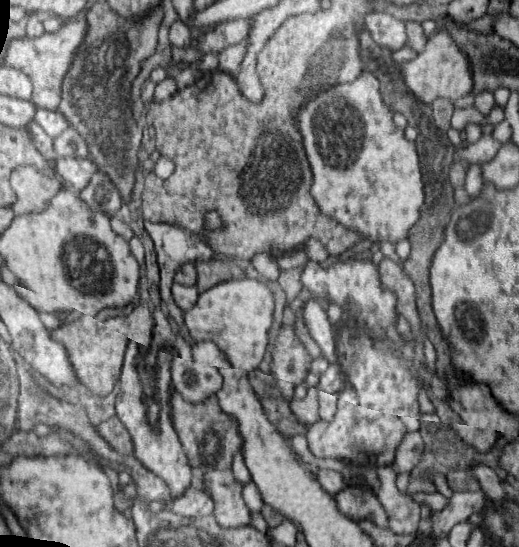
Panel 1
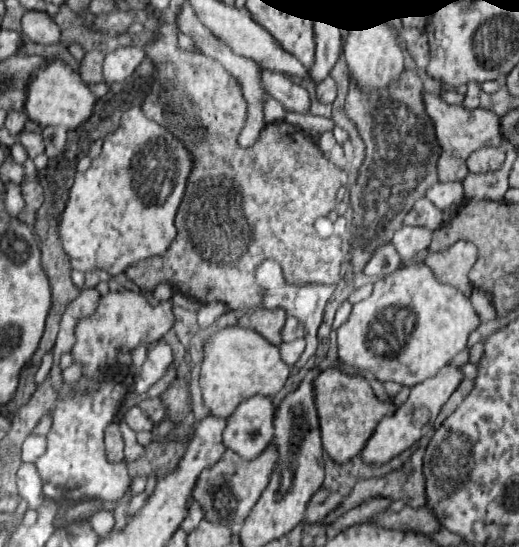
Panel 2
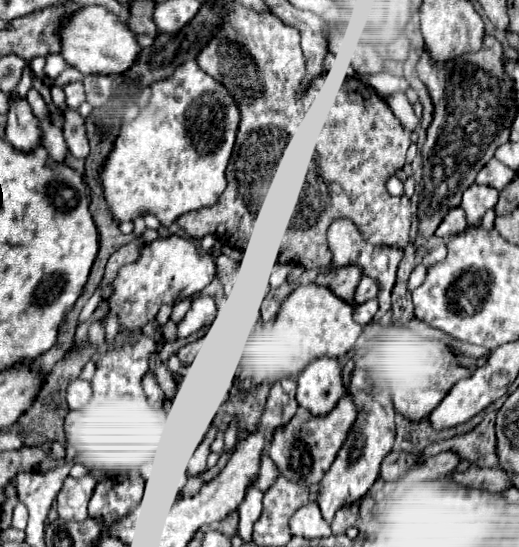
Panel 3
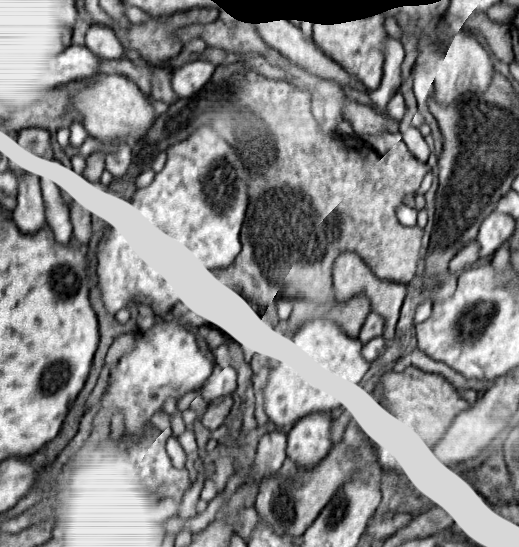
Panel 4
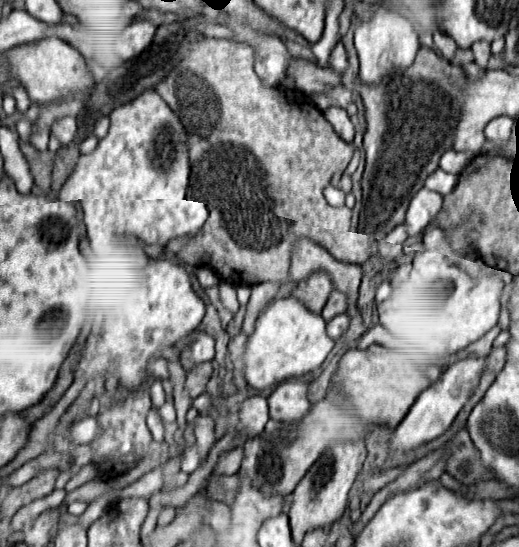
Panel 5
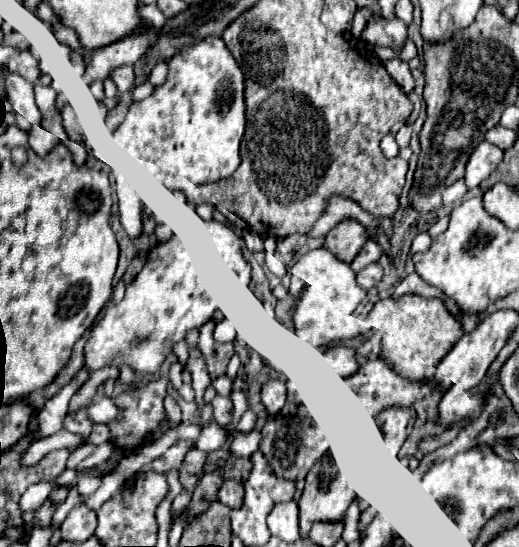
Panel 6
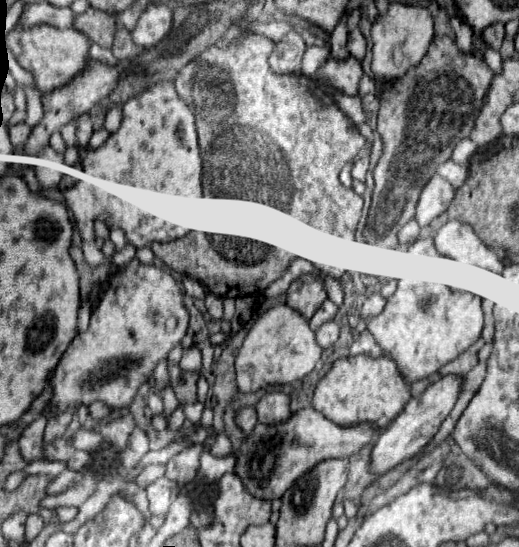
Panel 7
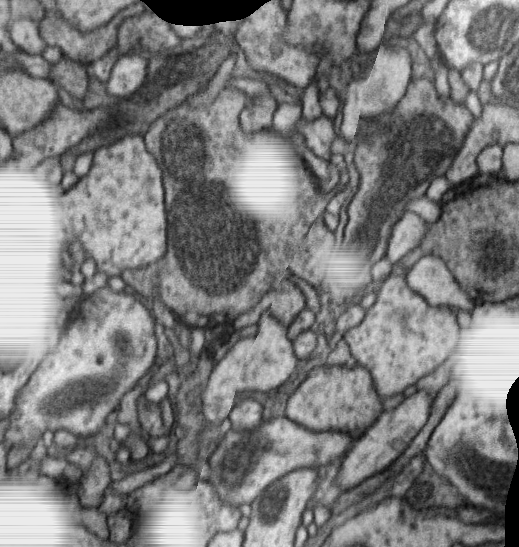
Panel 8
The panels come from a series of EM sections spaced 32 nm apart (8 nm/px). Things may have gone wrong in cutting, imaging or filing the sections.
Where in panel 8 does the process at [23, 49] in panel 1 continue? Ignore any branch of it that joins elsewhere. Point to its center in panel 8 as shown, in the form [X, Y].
[501, 125]

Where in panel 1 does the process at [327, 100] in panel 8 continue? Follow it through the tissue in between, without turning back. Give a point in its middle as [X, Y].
[178, 32]

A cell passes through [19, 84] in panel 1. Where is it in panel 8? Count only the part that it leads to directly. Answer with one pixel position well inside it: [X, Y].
[489, 161]

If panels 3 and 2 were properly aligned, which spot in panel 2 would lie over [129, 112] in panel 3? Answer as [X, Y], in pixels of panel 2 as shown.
[81, 162]

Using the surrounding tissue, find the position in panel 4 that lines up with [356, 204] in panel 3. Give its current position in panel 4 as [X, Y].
[364, 235]

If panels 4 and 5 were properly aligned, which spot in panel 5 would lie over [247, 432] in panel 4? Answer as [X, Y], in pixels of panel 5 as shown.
[227, 399]

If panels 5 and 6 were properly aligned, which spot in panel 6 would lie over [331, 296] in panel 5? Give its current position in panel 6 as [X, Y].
[360, 248]

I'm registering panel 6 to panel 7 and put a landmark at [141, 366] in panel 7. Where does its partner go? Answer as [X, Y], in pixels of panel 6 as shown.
[173, 336]

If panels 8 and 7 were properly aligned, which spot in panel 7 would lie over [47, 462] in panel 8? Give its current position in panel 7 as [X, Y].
[83, 436]

